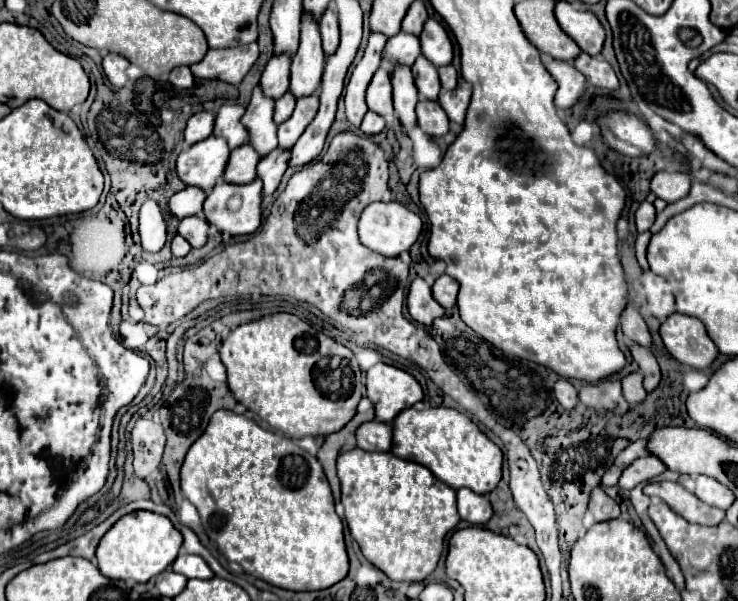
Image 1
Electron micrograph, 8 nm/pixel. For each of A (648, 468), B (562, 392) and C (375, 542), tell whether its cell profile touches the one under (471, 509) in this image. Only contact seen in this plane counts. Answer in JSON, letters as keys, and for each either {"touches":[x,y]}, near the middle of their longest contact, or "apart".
{"A":"apart","B":"apart","C":{"touches":[456,505]}}

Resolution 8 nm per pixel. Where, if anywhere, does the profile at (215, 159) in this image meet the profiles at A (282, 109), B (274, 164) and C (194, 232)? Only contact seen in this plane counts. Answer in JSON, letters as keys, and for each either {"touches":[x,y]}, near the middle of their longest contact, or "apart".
{"A":"apart","B":"apart","C":"apart"}

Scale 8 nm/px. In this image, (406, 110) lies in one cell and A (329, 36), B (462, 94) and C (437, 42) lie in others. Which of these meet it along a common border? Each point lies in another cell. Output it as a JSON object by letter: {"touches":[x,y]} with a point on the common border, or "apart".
{"A":"apart","B":"apart","C":"apart"}

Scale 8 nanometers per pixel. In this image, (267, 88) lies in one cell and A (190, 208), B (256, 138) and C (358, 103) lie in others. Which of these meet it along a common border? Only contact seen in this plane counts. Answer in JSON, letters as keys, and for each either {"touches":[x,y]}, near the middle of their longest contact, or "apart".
{"A":"apart","B":{"touches":[264,94]},"C":"apart"}

